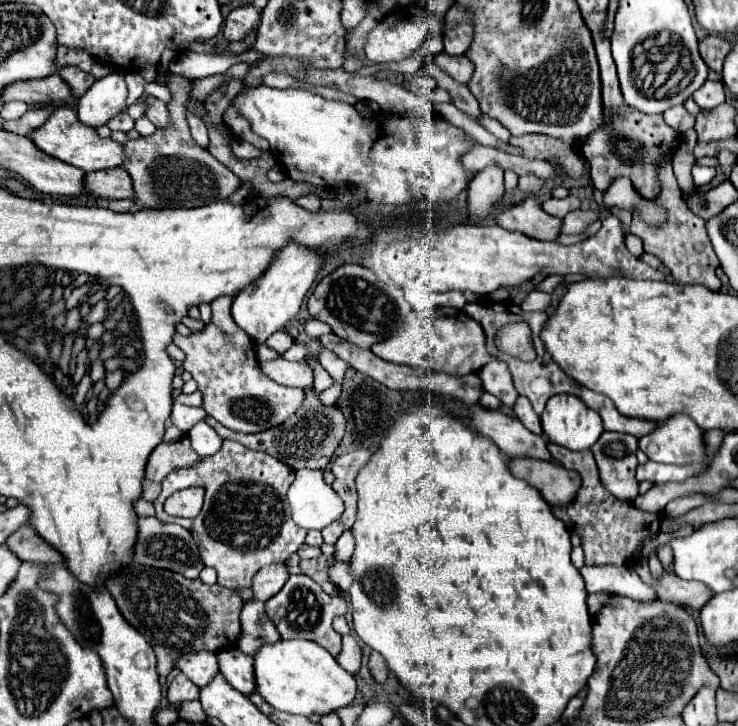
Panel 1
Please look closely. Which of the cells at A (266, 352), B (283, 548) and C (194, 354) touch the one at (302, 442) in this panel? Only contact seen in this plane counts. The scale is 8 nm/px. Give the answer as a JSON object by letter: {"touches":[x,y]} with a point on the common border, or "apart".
{"A":"apart","B":{"touches":[261,451]},"C":{"touches":[258,431]}}

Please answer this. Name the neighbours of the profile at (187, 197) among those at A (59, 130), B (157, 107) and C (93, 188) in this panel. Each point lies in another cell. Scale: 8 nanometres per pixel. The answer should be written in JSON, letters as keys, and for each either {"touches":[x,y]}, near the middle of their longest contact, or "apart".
{"A":{"touches":[123,155]},"B":{"touches":[170,118]},"C":{"touches":[131,180]}}

